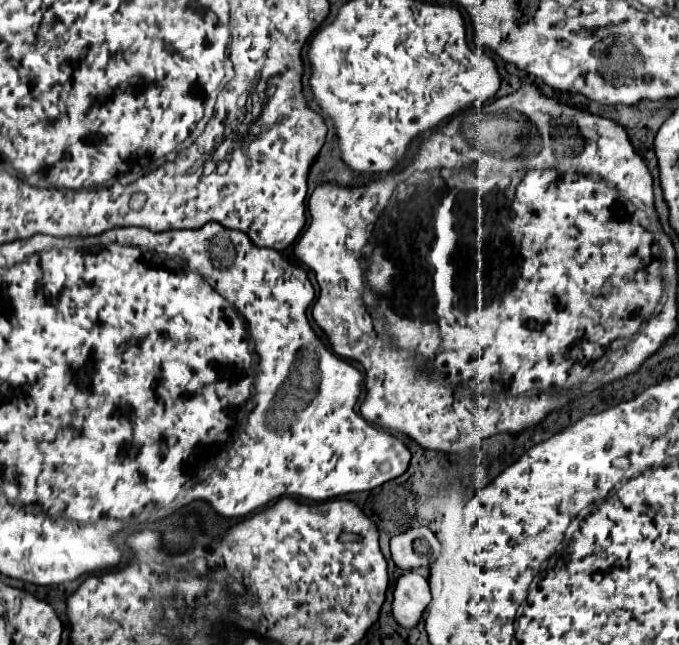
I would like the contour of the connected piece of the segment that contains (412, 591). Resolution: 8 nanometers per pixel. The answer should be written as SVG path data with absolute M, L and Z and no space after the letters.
M407 570L397 580L393 598L395 598L393 600L393 616L395 616L395 620L401 626L411 628L411 626L415 626L419 622L423 610L431 602L429 584L417 570Z

